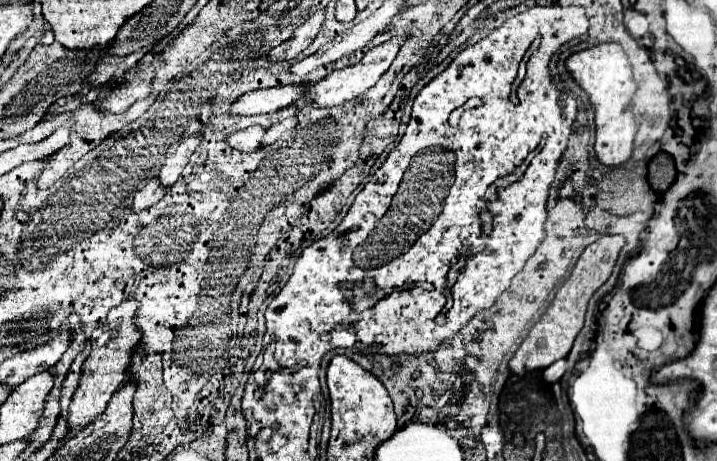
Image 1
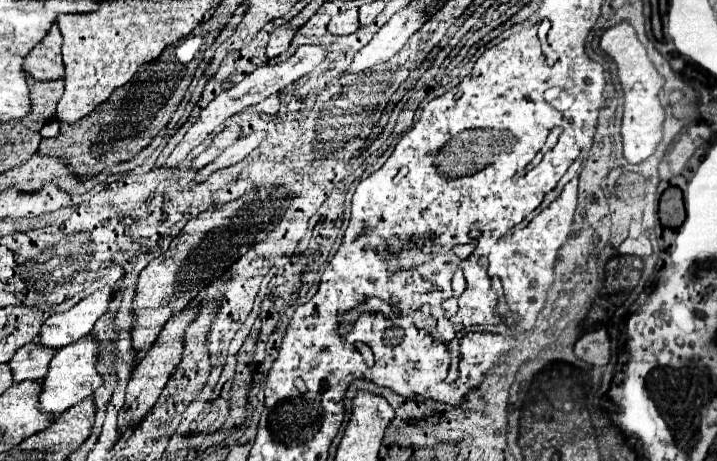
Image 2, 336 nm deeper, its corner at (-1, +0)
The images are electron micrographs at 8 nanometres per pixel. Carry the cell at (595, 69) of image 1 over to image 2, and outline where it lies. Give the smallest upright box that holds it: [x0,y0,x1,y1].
[601,22,665,164]

